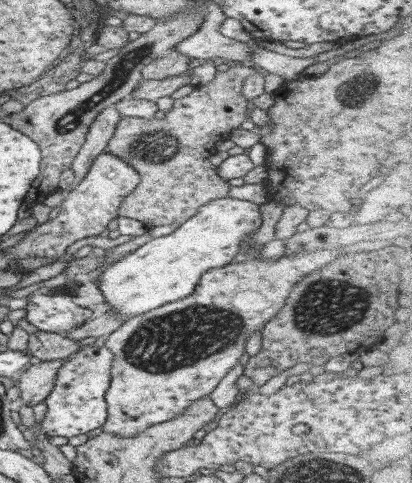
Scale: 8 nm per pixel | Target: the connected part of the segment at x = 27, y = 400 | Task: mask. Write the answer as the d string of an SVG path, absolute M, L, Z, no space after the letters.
M66 359L35 361L34 365L30 365L21 373L17 388L19 388L18 398L21 399L22 405L31 408L47 397L55 383L59 367L63 363L67 363Z

